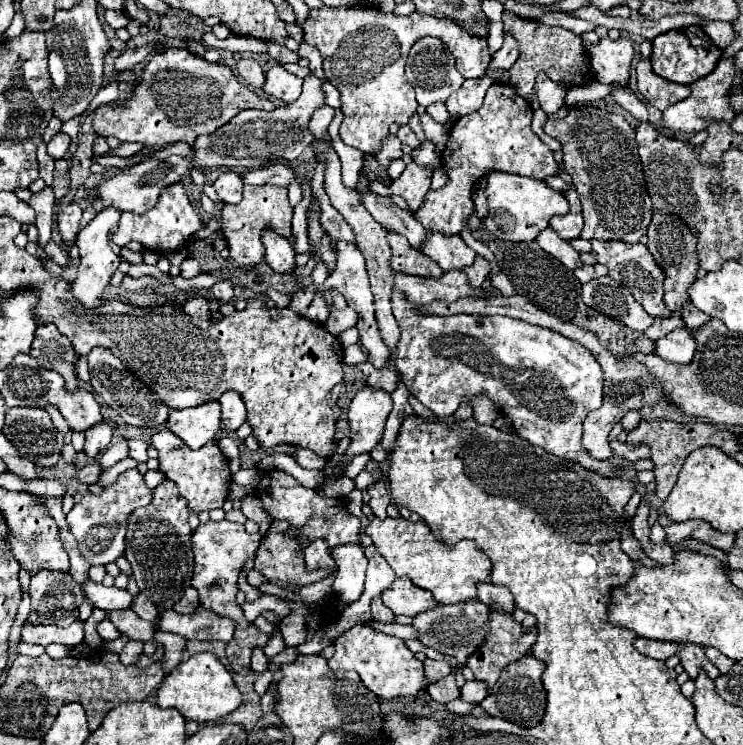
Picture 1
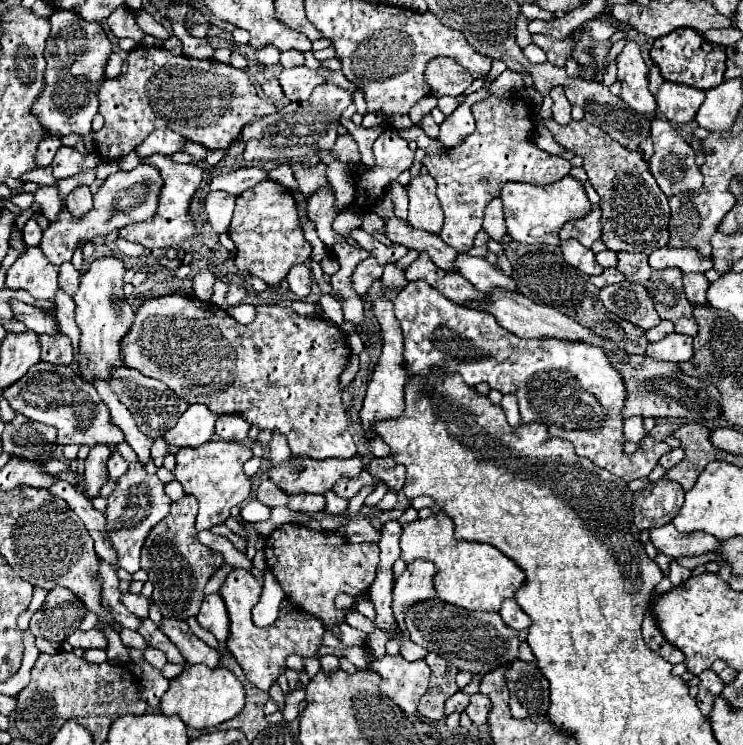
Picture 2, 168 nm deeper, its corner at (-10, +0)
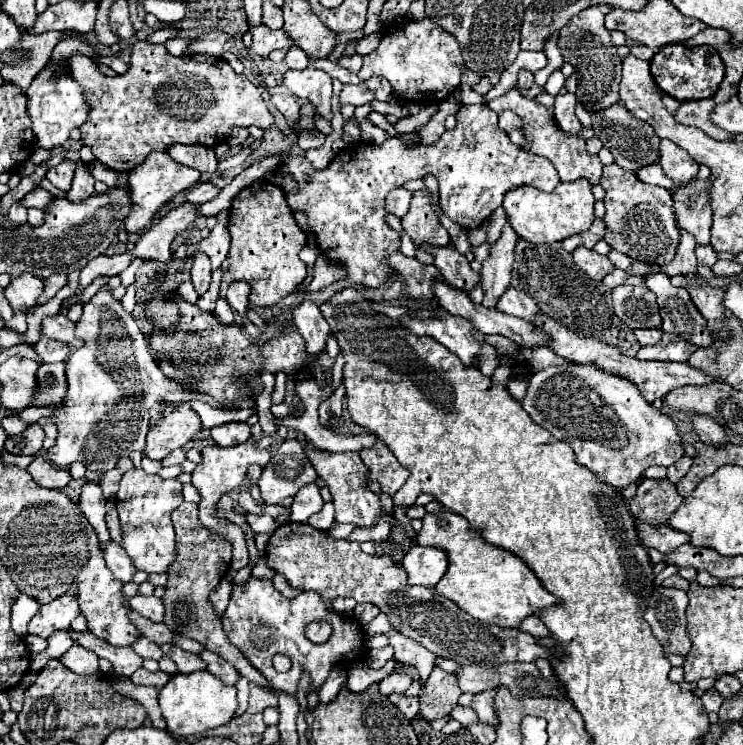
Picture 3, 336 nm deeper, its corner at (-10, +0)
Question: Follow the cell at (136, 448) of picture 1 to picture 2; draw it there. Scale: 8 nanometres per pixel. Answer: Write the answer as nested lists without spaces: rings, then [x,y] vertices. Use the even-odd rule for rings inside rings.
[[[38,362],[34,368],[22,376],[22,380],[4,388],[2,396],[10,402],[16,412],[24,416],[54,426],[58,430],[56,444],[120,444],[124,442],[124,432],[112,422],[108,406],[98,396],[92,384],[86,384],[82,376],[72,366],[54,366],[48,362]]]

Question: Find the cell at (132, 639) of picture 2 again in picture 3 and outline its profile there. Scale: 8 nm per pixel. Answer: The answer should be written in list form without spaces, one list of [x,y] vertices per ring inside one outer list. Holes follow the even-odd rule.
[[[144,636],[138,638],[138,640],[132,644],[132,648],[134,648],[134,652],[140,654],[142,658],[152,658],[152,660],[164,658],[164,652],[160,650],[160,646],[154,644],[154,642],[150,642],[150,640],[144,638]]]

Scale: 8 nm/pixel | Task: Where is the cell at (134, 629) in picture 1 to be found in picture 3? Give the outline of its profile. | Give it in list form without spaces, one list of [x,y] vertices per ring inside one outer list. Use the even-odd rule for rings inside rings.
[[[164,644],[162,650],[164,650],[164,654],[170,660],[176,662],[178,672],[182,672],[182,674],[190,674],[190,672],[196,672],[196,670],[204,670],[206,668],[206,662],[200,656],[190,654],[190,652],[184,652],[182,648],[178,648],[174,644]]]

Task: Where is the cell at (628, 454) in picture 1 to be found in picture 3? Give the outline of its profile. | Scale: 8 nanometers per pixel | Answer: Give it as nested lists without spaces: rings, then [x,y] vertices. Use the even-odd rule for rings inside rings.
[[[690,456],[680,458],[676,464],[672,464],[672,466],[668,468],[668,480],[674,482],[674,484],[678,484],[678,482],[686,476],[686,472],[690,470],[690,466],[692,466],[692,458],[690,458]]]

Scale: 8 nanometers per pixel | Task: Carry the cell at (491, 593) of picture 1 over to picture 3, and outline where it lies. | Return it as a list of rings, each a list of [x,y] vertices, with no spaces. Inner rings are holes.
[[[530,616],[530,618],[526,618],[526,620],[520,624],[520,630],[532,634],[534,638],[548,638],[548,636],[550,636],[548,628],[544,626],[544,622],[542,622],[538,616]]]

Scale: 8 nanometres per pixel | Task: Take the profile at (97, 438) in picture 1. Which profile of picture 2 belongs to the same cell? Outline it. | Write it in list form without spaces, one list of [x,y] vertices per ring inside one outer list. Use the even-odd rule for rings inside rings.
[[[96,444],[94,448],[90,448],[88,458],[84,460],[84,490],[88,498],[96,498],[98,490],[108,482],[106,462],[110,454],[112,450],[108,444]]]

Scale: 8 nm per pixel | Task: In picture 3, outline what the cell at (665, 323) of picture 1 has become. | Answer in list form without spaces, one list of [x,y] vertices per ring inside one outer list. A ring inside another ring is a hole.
[[[654,328],[654,330],[634,330],[634,336],[636,336],[640,346],[654,346],[654,344],[660,342],[662,330],[660,328]]]

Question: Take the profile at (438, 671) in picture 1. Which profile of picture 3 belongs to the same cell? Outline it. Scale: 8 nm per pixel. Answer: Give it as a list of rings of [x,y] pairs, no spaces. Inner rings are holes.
[[[434,668],[428,682],[418,694],[420,700],[420,712],[424,720],[438,720],[452,712],[452,708],[458,704],[460,688],[456,684],[454,674],[444,672],[440,668]]]

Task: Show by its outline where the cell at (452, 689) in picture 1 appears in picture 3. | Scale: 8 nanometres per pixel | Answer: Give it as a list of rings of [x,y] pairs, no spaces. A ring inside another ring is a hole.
[[[456,706],[450,716],[452,716],[454,720],[458,720],[458,722],[462,724],[462,728],[468,728],[468,726],[472,726],[474,722],[478,722],[478,716],[476,716],[476,712],[474,712],[470,706]]]

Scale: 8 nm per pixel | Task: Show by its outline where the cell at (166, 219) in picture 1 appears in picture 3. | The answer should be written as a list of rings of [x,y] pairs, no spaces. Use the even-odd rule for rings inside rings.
[[[152,152],[144,164],[140,164],[138,168],[134,168],[130,174],[128,174],[128,184],[130,184],[130,206],[132,206],[132,212],[130,216],[126,218],[126,232],[128,234],[142,234],[150,228],[152,224],[152,216],[154,212],[166,204],[172,196],[184,192],[186,188],[198,184],[200,180],[200,172],[194,170],[194,168],[188,168],[176,160],[172,160],[166,152]]]

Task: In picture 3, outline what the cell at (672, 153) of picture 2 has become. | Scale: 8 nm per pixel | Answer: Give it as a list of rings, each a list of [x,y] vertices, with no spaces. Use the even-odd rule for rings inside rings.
[[[662,140],[660,144],[660,166],[668,178],[680,182],[690,182],[700,168],[694,158],[690,158],[682,148],[672,144],[670,140]]]

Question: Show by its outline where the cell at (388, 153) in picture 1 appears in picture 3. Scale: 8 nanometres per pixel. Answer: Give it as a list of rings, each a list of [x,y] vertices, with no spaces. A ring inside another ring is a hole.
[[[474,104],[474,106],[462,106],[456,114],[458,124],[454,130],[446,130],[440,140],[436,140],[430,146],[418,144],[414,148],[400,142],[400,138],[388,138],[380,146],[368,144],[368,142],[356,142],[346,146],[326,168],[316,170],[304,156],[290,158],[288,162],[280,164],[274,172],[272,182],[282,186],[282,176],[290,174],[298,186],[296,190],[284,190],[288,206],[292,212],[304,212],[308,218],[308,226],[316,234],[318,248],[322,256],[340,262],[348,270],[348,282],[364,288],[378,288],[384,282],[388,282],[396,272],[388,266],[388,256],[400,250],[400,244],[380,244],[384,242],[398,242],[400,236],[396,230],[392,230],[386,222],[386,210],[384,200],[386,194],[398,186],[404,186],[408,180],[424,178],[426,174],[436,176],[440,184],[440,202],[442,210],[448,218],[452,218],[460,228],[470,230],[478,228],[484,220],[490,218],[490,214],[502,204],[504,194],[512,188],[520,186],[534,186],[544,192],[552,192],[556,184],[560,182],[560,176],[556,168],[550,164],[550,160],[530,154],[528,150],[522,150],[520,146],[512,144],[508,134],[498,128],[498,114],[492,112],[486,104]]]

